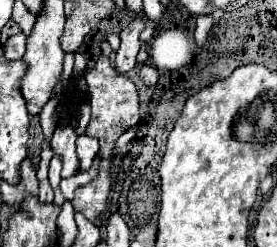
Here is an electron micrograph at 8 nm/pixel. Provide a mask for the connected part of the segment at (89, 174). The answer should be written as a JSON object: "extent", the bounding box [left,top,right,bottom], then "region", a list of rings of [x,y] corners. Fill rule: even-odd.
{"extent":[60,155,100,201],"region":[[[98,155],[94,158],[91,168],[82,173],[77,173],[69,178],[62,179],[60,182],[60,190],[65,200],[72,201],[74,198],[75,190],[89,183],[98,173],[98,165],[100,164],[100,158]]]}

